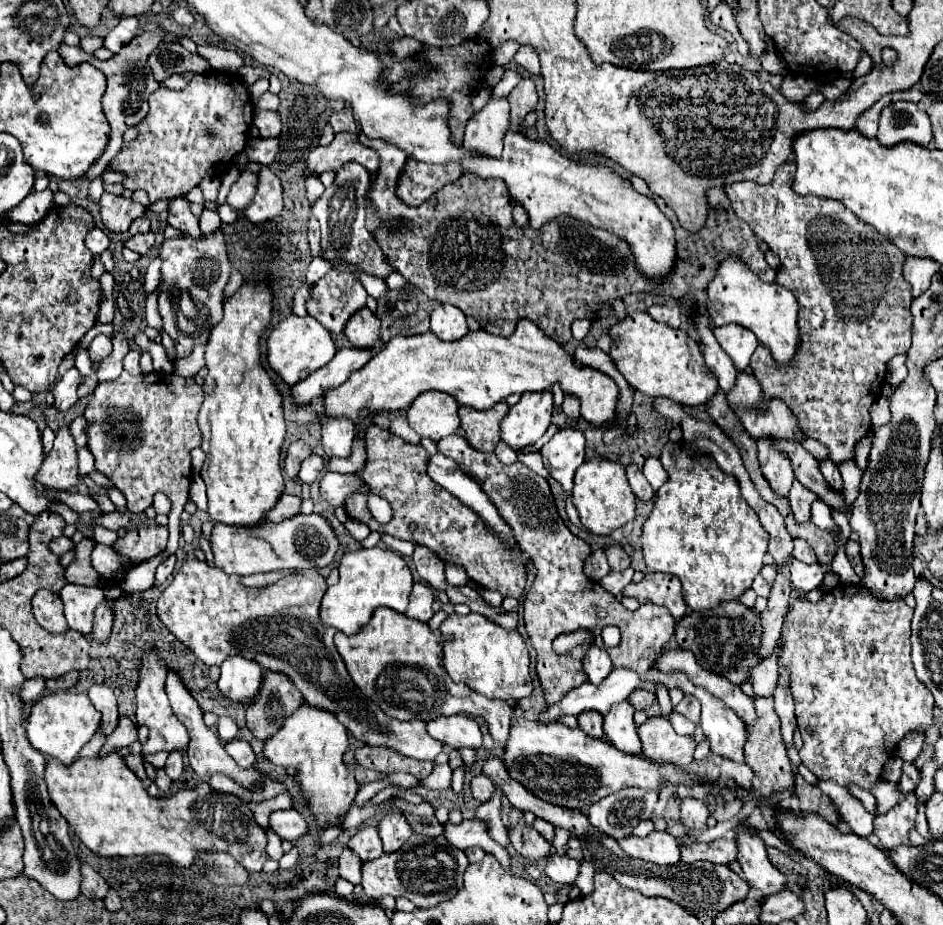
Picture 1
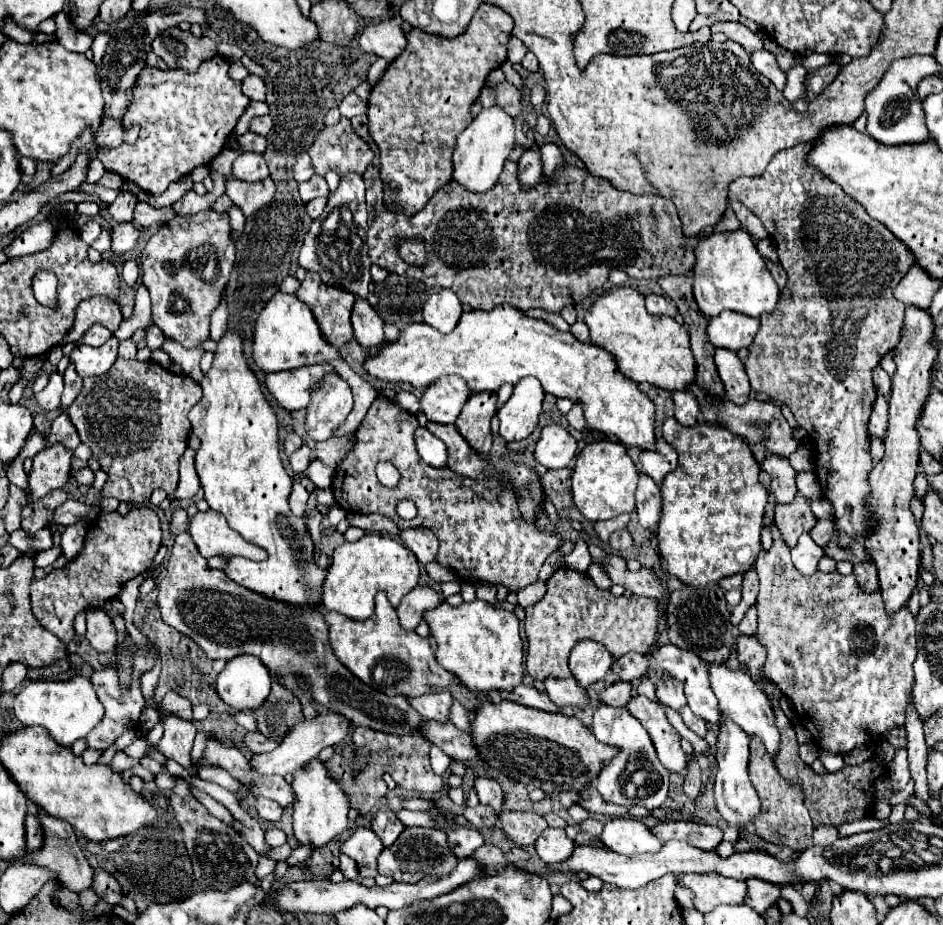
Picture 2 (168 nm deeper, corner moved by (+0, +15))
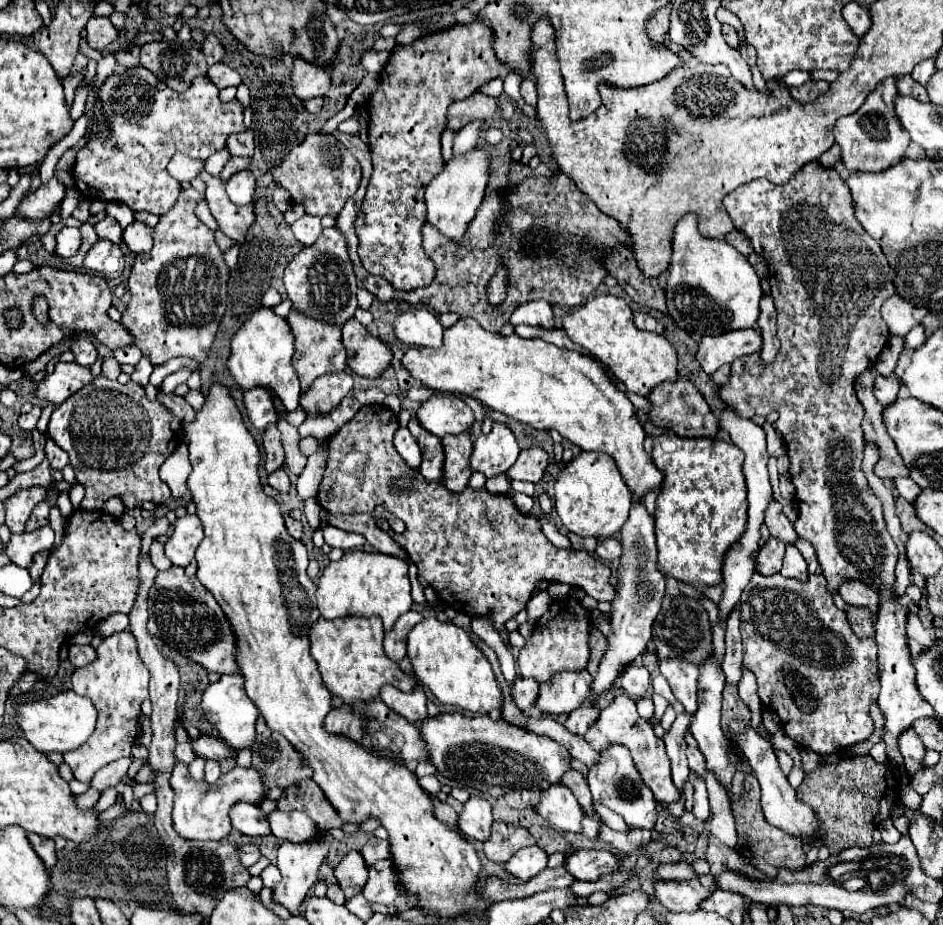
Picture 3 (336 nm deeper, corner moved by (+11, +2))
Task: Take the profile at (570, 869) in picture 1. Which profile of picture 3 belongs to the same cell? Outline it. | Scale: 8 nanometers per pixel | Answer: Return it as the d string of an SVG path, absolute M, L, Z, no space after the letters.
M538 845L520 849L508 863L506 869L518 877L520 881L532 879L536 873L544 871L548 867L548 853L544 853Z

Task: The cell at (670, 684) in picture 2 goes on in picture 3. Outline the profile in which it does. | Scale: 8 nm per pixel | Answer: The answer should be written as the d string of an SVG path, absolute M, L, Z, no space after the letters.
M630 665L630 667L624 671L620 683L622 683L622 687L626 689L626 693L628 693L630 697L640 699L640 697L646 695L646 691L648 691L648 687L650 687L650 675L648 675L646 667L642 667L642 665Z

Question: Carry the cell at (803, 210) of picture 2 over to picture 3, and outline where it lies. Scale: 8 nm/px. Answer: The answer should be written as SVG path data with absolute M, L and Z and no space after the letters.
M818 161L804 165L784 185L768 179L744 183L724 197L724 207L734 227L746 233L756 255L768 263L772 297L778 311L780 351L770 365L764 365L760 353L738 357L732 363L728 383L720 387L720 397L742 417L770 415L772 411L780 415L776 429L786 443L790 475L796 485L798 521L794 527L798 537L814 545L828 589L838 591L840 583L848 577L862 579L874 589L892 587L898 549L886 531L882 503L868 487L860 469L864 407L854 389L856 377L876 363L890 335L880 315L882 303L896 291L890 279L890 265L880 245L856 221L848 185L836 169L826 169Z

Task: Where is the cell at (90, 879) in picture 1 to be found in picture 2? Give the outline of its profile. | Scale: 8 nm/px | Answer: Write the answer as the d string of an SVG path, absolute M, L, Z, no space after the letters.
M99 868L99 870L95 870L93 890L95 890L95 892L97 892L97 896L99 896L101 900L105 900L107 904L111 904L111 906L119 906L119 904L121 904L123 892L121 892L119 882L117 882L111 874L103 872L101 868Z

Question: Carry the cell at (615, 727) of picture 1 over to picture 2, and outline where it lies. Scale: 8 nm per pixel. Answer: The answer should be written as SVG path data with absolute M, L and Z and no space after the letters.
M599 706L593 716L593 734L599 742L617 748L617 756L603 762L597 776L599 794L613 804L621 806L643 806L643 808L659 808L667 800L669 790L669 772L657 758L655 746L651 744L645 728L635 720L625 708L605 708Z

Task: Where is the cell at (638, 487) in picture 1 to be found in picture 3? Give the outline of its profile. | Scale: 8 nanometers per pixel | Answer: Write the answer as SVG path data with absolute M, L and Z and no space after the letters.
M634 501L630 509L630 517L622 527L622 559L618 569L618 587L616 599L612 601L612 637L608 639L610 649L600 663L600 671L592 683L592 697L600 695L610 683L616 679L620 669L632 663L644 649L652 635L652 623L660 611L660 603L664 597L664 575L656 569L656 533L654 533L654 517L646 511L642 501Z

